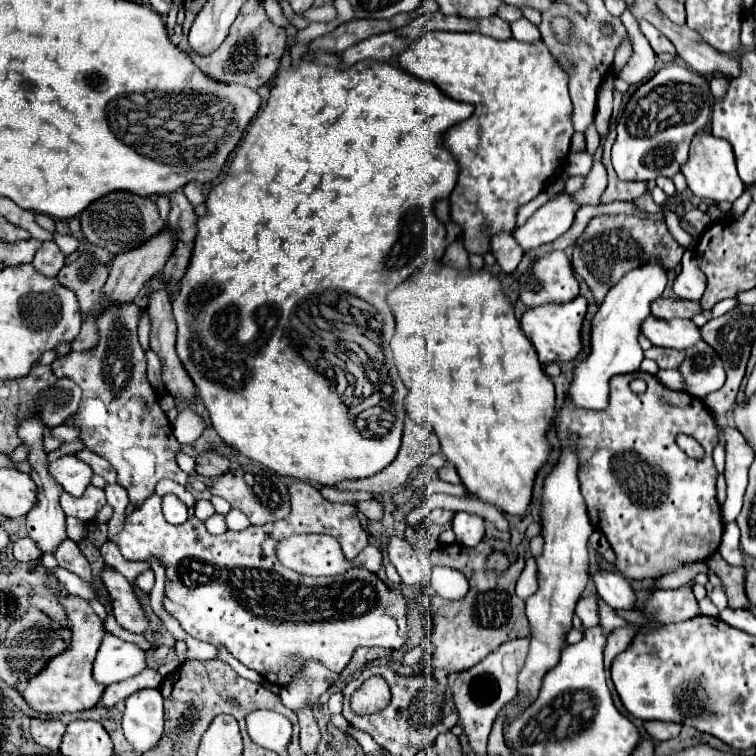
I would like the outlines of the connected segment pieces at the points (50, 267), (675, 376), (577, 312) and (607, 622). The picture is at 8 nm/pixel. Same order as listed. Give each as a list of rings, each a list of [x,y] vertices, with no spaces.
[[[44,241],[32,261],[32,265],[44,275],[58,275],[58,271],[64,267],[64,263],[66,263],[66,255],[58,249],[58,245],[54,241]]]
[[[658,371],[656,375],[668,389],[674,389],[674,391],[686,391],[686,385],[684,385],[684,379],[678,371]]]
[[[576,297],[568,305],[542,305],[536,309],[528,309],[522,317],[522,329],[536,347],[536,353],[544,365],[554,361],[574,361],[582,353],[582,321],[588,309],[588,301],[584,297]]]
[[[600,599],[600,625],[604,627],[606,633],[612,633],[614,629],[628,627],[630,623],[624,621],[624,619],[620,619],[620,617],[616,615],[616,611],[612,611],[612,609],[610,609],[610,607]]]

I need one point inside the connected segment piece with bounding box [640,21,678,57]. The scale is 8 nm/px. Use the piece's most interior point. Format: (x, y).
(660, 44)

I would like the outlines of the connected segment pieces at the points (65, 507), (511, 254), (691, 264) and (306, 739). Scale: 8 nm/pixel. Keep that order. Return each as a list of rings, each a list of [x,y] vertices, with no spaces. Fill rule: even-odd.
[[[88,485],[82,497],[72,497],[68,493],[60,495],[60,507],[62,507],[62,511],[66,515],[78,517],[80,521],[92,521],[102,505],[106,505],[104,489],[98,489],[94,485]]]
[[[498,233],[498,237],[492,237],[492,255],[504,273],[512,273],[518,267],[518,259],[522,259],[522,249],[510,233]]]
[[[686,251],[682,257],[682,273],[676,277],[674,285],[674,295],[680,299],[690,299],[690,301],[700,301],[704,289],[706,289],[706,281],[704,275],[700,273],[700,269],[696,269],[696,259],[694,253]]]
[[[300,709],[296,711],[298,723],[300,723],[300,745],[304,753],[314,753],[320,741],[320,731],[316,725],[316,719],[312,715],[312,709]]]

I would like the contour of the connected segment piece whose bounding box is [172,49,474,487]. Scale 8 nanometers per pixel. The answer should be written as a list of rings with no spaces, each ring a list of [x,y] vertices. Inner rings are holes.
[[[312,51],[312,59],[300,59],[296,65],[290,65],[288,69],[280,69],[276,75],[276,83],[270,89],[270,97],[266,101],[266,107],[256,113],[252,123],[248,125],[246,137],[242,137],[242,143],[238,145],[238,151],[228,167],[228,173],[224,179],[208,193],[206,207],[208,213],[198,219],[198,235],[194,253],[188,265],[186,275],[182,277],[182,289],[172,301],[174,317],[178,323],[178,341],[176,341],[176,353],[186,367],[188,375],[196,383],[200,397],[210,413],[212,427],[220,435],[220,439],[236,449],[240,455],[246,455],[252,461],[258,461],[272,469],[274,473],[282,477],[294,477],[302,481],[312,481],[324,487],[334,487],[340,481],[346,479],[366,479],[376,473],[380,473],[384,467],[388,467],[400,449],[402,439],[402,421],[404,421],[404,397],[406,387],[398,377],[392,351],[390,351],[390,339],[394,335],[394,315],[386,303],[388,291],[404,283],[414,271],[418,271],[430,257],[440,259],[444,255],[446,247],[446,229],[434,215],[434,203],[440,199],[448,199],[456,181],[458,181],[458,163],[450,155],[450,151],[444,147],[444,135],[446,131],[468,119],[474,113],[474,107],[470,103],[458,103],[454,99],[448,99],[436,85],[430,81],[424,81],[420,77],[414,77],[410,73],[404,73],[394,61],[360,61],[352,67],[338,67],[340,55],[330,51]],[[348,297],[360,297],[366,303],[370,303],[380,315],[382,315],[382,351],[386,357],[386,367],[392,377],[394,387],[394,405],[396,409],[396,421],[392,429],[388,431],[388,441],[382,439],[366,439],[356,429],[354,421],[348,415],[348,407],[336,393],[336,387],[326,379],[322,373],[318,373],[302,355],[294,351],[294,339],[314,339],[314,335],[330,337],[332,335],[332,313],[344,313],[344,307]]]

